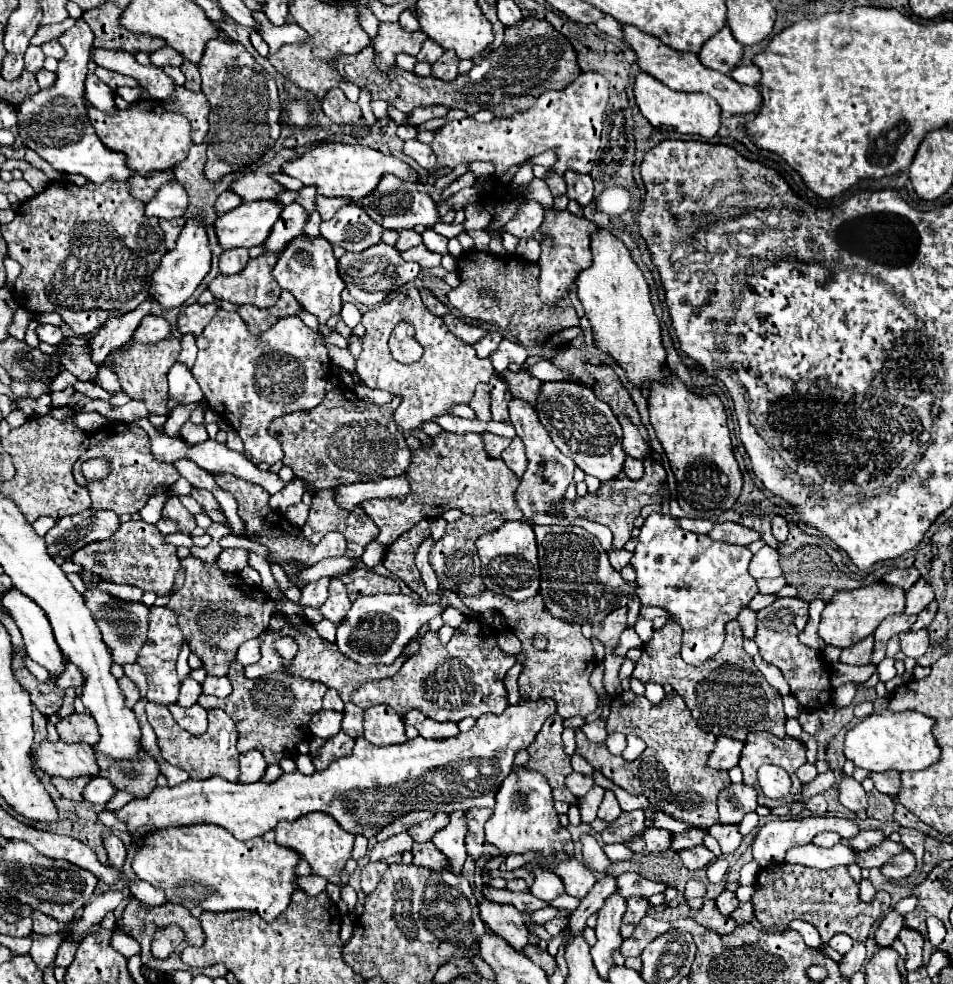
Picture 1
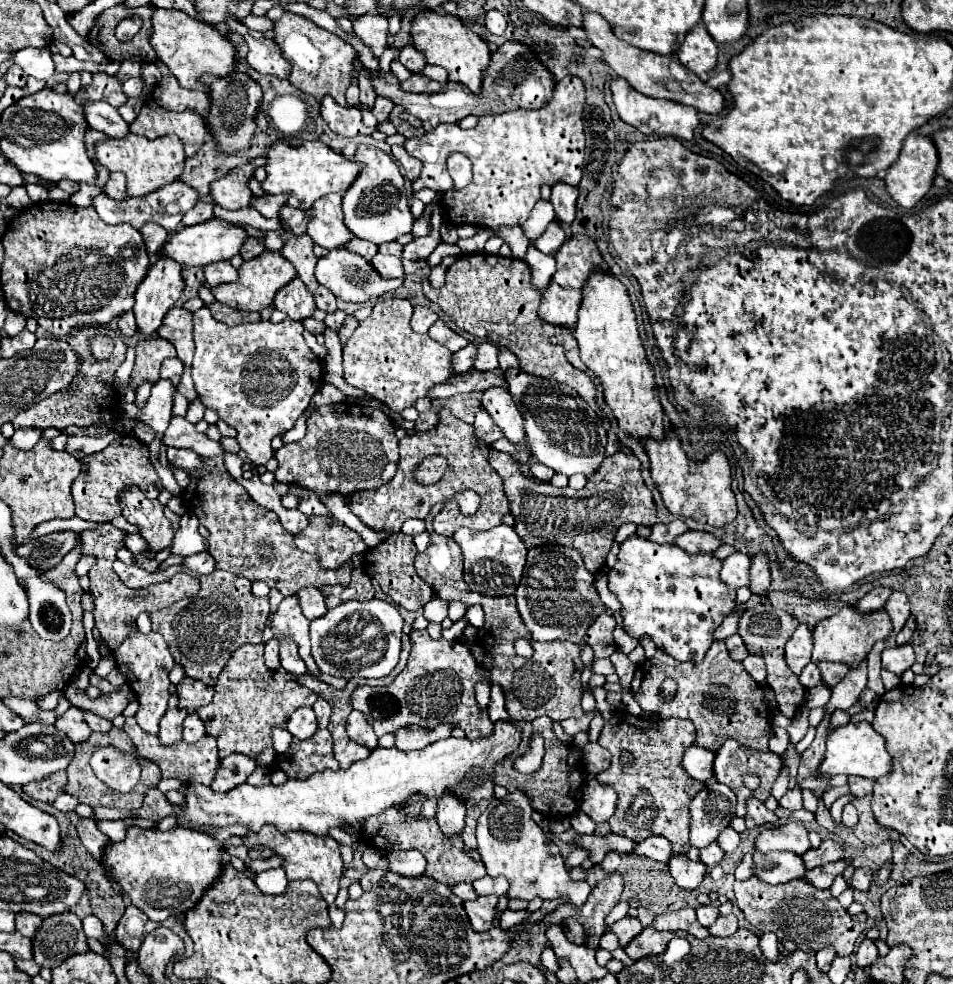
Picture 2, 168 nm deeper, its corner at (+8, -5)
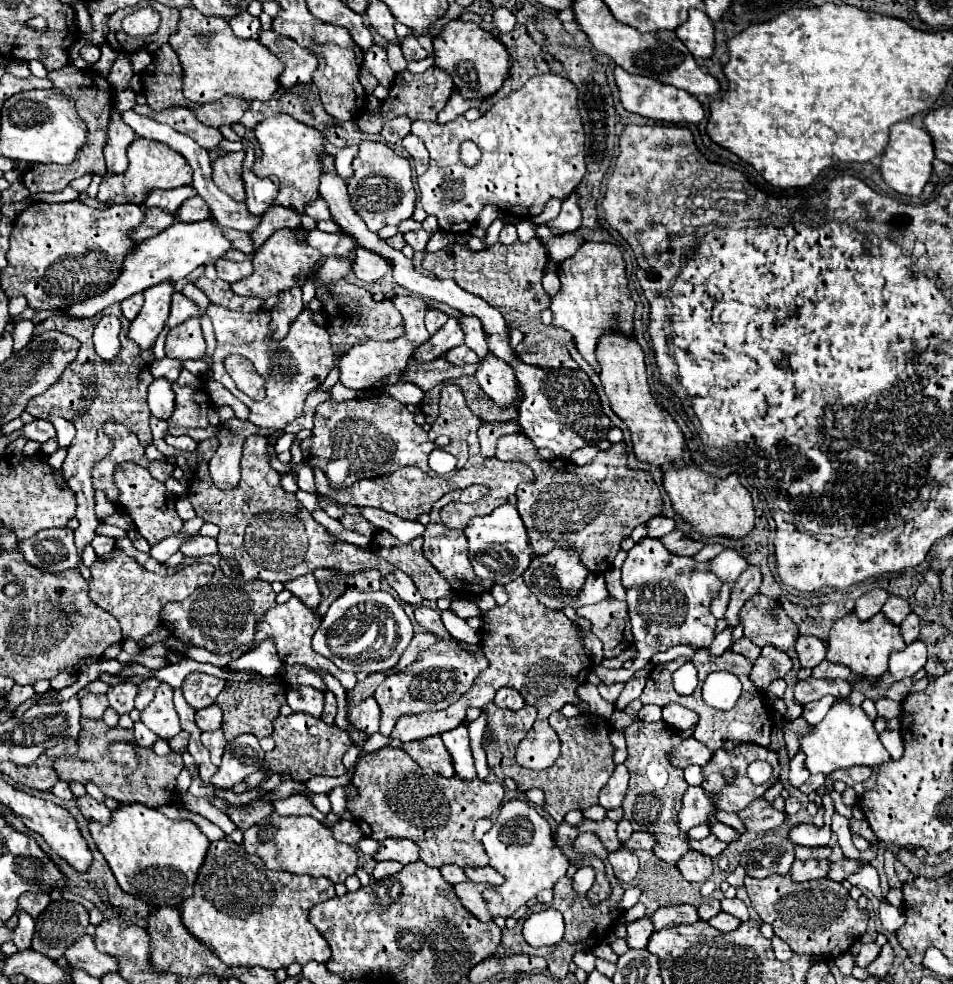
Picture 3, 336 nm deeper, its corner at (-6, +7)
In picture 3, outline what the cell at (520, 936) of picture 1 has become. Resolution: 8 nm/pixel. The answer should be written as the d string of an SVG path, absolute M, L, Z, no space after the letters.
M464 881L464 883L454 885L454 893L460 899L460 903L484 923L492 921L492 915L486 911L486 903L482 899L482 891L488 889L488 887L492 887L492 885L488 885L488 883L472 883L472 881Z

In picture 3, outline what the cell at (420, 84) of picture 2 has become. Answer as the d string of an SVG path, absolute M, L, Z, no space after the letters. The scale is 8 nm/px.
M430 67L428 71L424 71L420 75L414 75L410 71L402 71L402 73L396 75L396 81L394 81L394 85L390 89L390 97L386 97L384 101L380 101L378 115L370 113L368 107L364 107L364 111L360 111L360 115L356 119L356 125L358 125L358 129L362 133L378 133L386 121L390 121L390 119L394 119L398 115L406 115L412 121L416 121L416 119L436 121L438 111L442 111L442 107L448 103L452 91L454 91L452 77L444 69Z

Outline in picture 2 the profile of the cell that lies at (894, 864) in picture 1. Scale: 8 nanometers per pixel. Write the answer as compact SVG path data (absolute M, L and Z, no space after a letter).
M856 867L854 877L852 877L852 881L848 885L852 885L854 889L866 891L866 889L870 889L872 883L874 883L874 871L866 869L866 867Z

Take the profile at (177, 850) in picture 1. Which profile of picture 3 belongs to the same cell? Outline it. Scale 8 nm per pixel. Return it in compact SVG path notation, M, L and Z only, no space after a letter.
M132 803L112 811L108 825L88 821L88 829L118 885L132 897L150 907L174 907L192 895L192 885L210 845L208 837L192 821L172 821L156 809Z

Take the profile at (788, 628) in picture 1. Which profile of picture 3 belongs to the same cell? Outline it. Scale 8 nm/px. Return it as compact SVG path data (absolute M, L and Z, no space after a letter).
M762 593L750 597L750 599L742 605L742 609L740 609L740 623L744 625L744 635L746 635L754 645L758 645L758 647L772 645L772 647L784 651L784 653L792 659L792 671L784 677L784 681L788 683L788 689L786 689L786 693L784 693L782 699L784 699L784 703L786 703L786 715L784 715L784 719L786 719L786 721L798 719L798 717L802 715L802 705L794 703L794 693L792 693L792 689L794 689L794 685L796 685L796 681L798 681L796 675L798 675L798 671L800 671L800 661L798 661L798 657L796 657L796 651L794 651L794 643L796 643L796 639L798 639L798 627L796 627L796 623L792 623L792 619L784 613L784 609L782 609L782 605L780 605L778 601L766 597L766 595L762 595Z

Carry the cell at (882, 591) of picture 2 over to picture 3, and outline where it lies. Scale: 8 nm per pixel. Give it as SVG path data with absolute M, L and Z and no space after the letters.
M872 589L872 591L868 591L854 605L856 617L860 617L862 621L868 621L870 617L874 617L882 609L886 599L888 599L888 593L884 589Z

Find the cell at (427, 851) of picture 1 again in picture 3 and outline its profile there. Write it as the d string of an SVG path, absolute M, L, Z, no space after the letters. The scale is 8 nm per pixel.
M384 839L378 845L378 851L372 855L374 861L398 861L402 865L408 865L412 861L418 861L418 847L408 839Z

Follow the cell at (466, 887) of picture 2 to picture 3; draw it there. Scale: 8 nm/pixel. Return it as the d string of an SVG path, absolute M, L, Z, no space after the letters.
M444 865L444 867L440 867L440 873L452 885L456 885L460 881L468 881L468 877L462 871L462 867L456 867L456 865Z

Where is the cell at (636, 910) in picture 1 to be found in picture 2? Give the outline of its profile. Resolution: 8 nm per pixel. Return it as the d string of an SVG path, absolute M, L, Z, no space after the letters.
M626 915L624 919L616 921L616 923L612 925L610 931L612 931L614 935L618 935L618 939L620 939L620 947L624 947L632 937L636 937L636 935L642 931L642 923L640 923L636 917Z

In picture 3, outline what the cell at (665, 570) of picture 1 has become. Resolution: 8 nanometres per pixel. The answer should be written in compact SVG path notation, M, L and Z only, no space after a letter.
M644 537L640 543L636 543L622 565L622 587L626 589L626 603L628 603L628 617L632 625L634 645L638 649L638 657L632 667L636 671L644 667L650 657L658 651L668 651L676 645L690 645L694 649L708 647L714 639L714 627L716 619L710 613L710 601L720 589L720 579L708 571L708 563L698 563L692 557L680 557L666 551L666 547L658 539Z

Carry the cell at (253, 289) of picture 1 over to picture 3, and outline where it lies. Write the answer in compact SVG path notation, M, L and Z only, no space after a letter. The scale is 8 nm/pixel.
M280 229L274 231L274 235L254 251L252 255L252 265L254 265L254 273L242 281L236 281L232 285L232 291L236 295L246 295L246 297L260 297L260 299L268 299L272 295L278 295L280 291L292 289L292 287L302 287L306 283L306 275L308 271L314 267L314 263L320 259L320 253L316 249L312 249L310 245L300 243L294 237L292 229Z

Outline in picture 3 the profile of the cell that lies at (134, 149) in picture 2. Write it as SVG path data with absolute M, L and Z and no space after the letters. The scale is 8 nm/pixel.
M134 139L128 147L128 171L124 175L104 177L100 183L98 199L108 203L134 203L138 207L144 205L144 199L148 199L150 191L154 189L176 189L182 185L192 183L192 167L170 147L164 143L156 143L150 139Z

